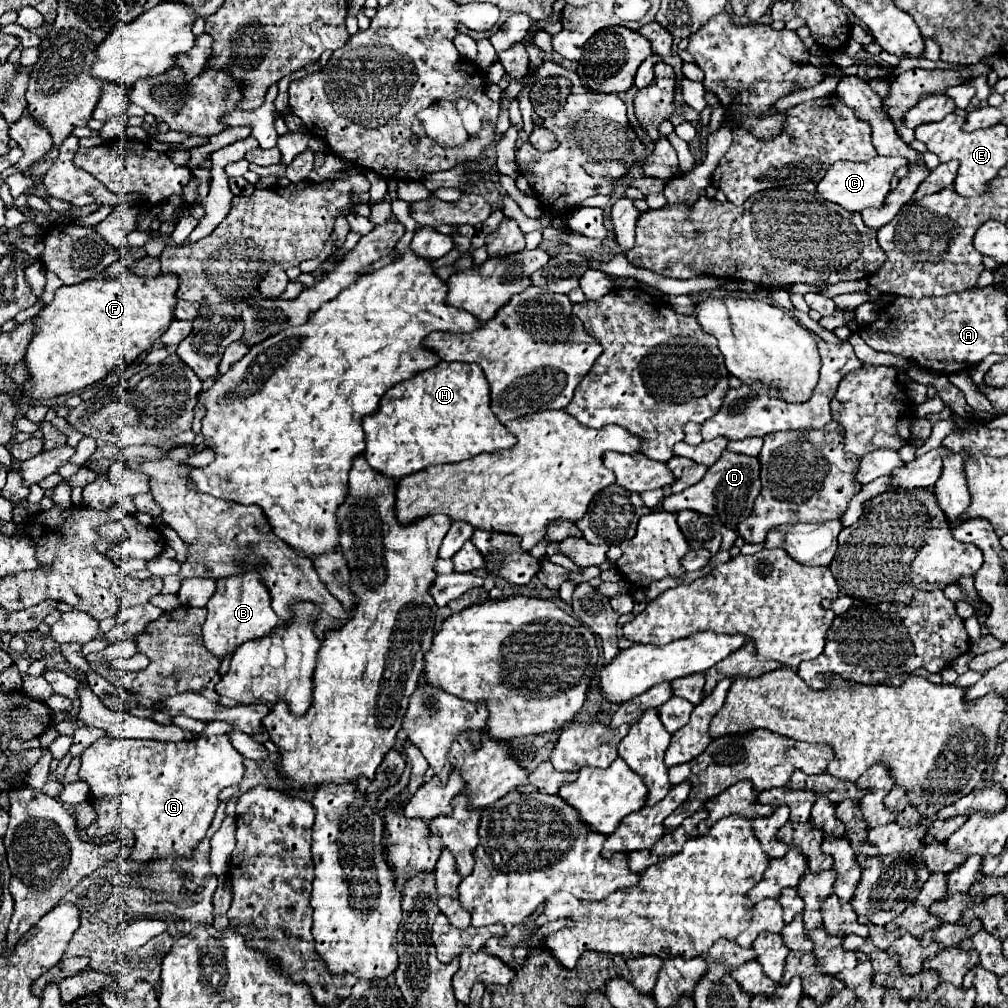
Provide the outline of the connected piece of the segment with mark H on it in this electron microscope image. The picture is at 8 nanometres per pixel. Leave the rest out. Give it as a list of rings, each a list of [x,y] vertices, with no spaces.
[[[447,363],[417,373],[415,377],[401,381],[387,389],[379,401],[379,409],[373,415],[363,417],[365,431],[365,457],[373,469],[391,479],[403,479],[423,467],[437,463],[459,463],[473,459],[479,453],[491,453],[495,449],[509,449],[517,443],[517,437],[499,423],[491,411],[489,383],[483,369],[477,363]]]

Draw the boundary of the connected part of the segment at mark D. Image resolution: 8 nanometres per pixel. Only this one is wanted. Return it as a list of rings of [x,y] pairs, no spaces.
[[[725,451],[723,457],[719,457],[719,461],[707,469],[705,477],[699,483],[691,485],[689,489],[685,489],[681,493],[665,497],[661,505],[669,513],[679,513],[683,509],[691,509],[691,511],[697,511],[703,515],[711,515],[717,521],[725,523],[729,529],[737,529],[737,525],[751,515],[753,503],[761,491],[759,475],[761,475],[761,463],[757,457]]]

